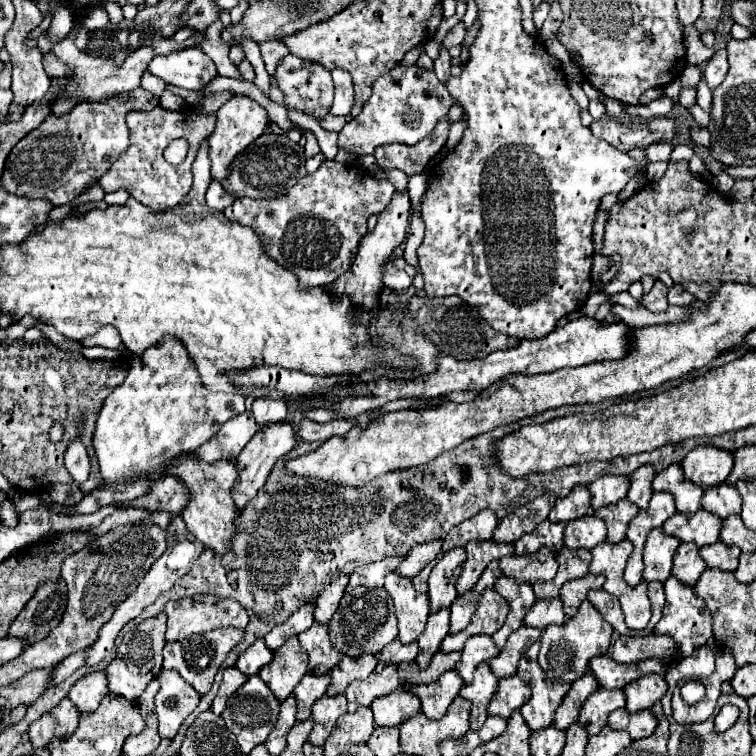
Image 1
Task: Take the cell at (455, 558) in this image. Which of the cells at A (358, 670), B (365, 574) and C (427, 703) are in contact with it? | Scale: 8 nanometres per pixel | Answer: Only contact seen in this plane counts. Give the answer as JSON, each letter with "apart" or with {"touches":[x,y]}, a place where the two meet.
{"A":"apart","B":"apart","C":"apart"}

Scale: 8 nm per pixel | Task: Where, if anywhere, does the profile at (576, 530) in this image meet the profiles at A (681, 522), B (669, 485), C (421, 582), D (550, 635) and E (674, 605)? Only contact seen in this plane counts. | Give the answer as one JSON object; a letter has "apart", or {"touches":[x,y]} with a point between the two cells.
{"A":"apart","B":"apart","C":"apart","D":"apart","E":"apart"}

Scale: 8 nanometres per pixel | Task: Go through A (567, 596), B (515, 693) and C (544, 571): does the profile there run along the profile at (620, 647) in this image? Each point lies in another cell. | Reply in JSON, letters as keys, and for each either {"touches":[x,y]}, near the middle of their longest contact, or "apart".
{"A":"apart","B":"apart","C":"apart"}

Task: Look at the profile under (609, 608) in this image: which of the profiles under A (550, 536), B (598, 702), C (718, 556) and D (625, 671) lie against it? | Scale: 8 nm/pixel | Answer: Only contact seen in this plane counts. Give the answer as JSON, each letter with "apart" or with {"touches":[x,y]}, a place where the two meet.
{"A":"apart","B":"apart","C":"apart","D":"apart"}

